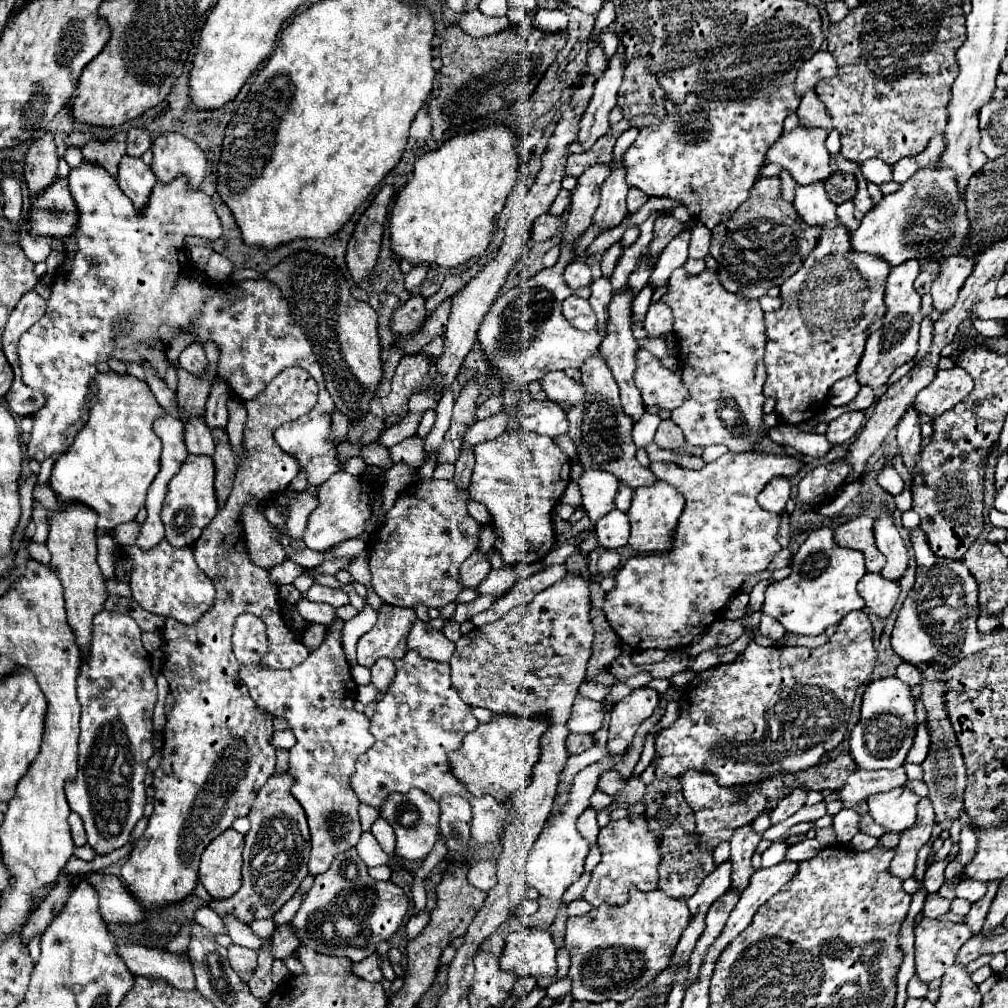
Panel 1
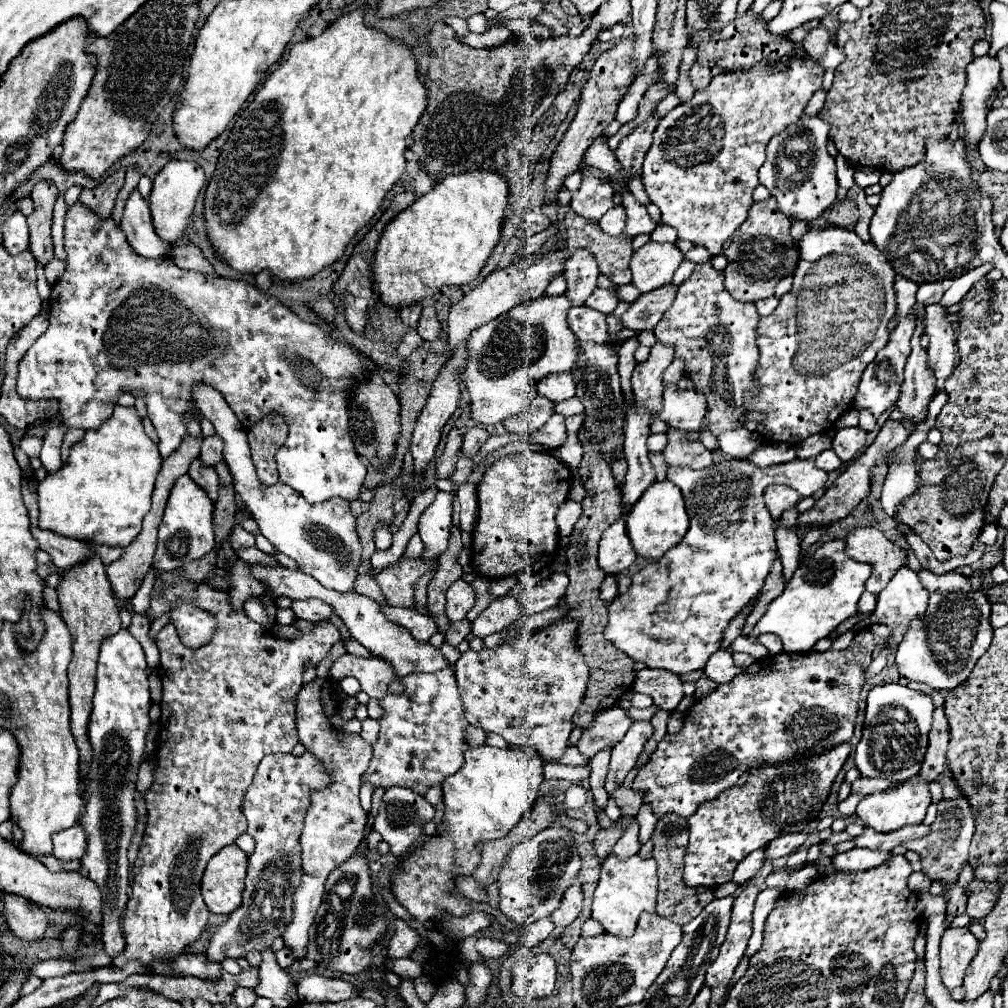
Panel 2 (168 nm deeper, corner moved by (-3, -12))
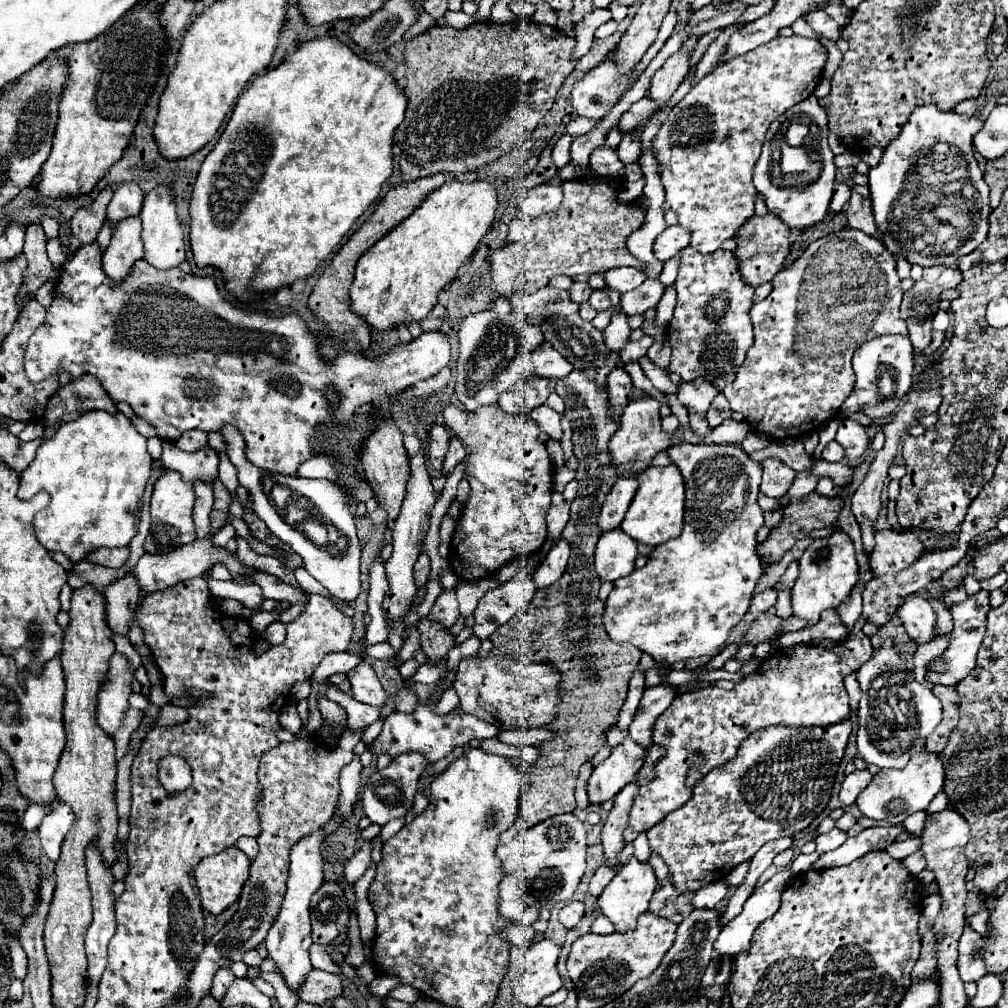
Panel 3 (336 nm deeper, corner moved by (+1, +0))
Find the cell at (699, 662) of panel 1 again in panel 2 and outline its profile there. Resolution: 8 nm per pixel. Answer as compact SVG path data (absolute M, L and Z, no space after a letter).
M832 540L822 544L814 556L806 558L794 572L792 580L786 584L782 596L768 606L768 612L760 618L748 636L740 635L732 643L730 651L733 654L748 653L756 660L768 657L769 652L759 643L758 637L760 634L772 633L782 638L786 652L808 652L820 638L828 636L846 618L854 616L858 610L858 600L864 592L864 582L870 576L870 564L852 560L844 548L844 540Z

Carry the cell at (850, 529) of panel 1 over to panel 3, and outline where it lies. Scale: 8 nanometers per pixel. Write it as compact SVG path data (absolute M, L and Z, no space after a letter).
M882 530L876 532L874 540L876 546L868 554L868 562L876 576L908 568L912 562L920 558L920 550L924 548L922 542L910 530L906 532Z

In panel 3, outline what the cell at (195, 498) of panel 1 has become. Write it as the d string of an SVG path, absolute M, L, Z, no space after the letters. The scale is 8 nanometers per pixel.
M166 470L154 484L152 500L150 500L150 514L152 514L152 528L146 536L144 550L148 554L168 554L184 544L190 544L196 540L196 526L192 520L192 508L194 508L194 486L190 482L184 482L182 476L174 470Z

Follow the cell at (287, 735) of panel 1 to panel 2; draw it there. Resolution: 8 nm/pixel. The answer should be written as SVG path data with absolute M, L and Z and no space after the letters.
M308 750L302 756L270 754L262 758L242 804L248 820L248 834L256 840L256 850L248 858L244 900L214 932L206 950L210 962L246 958L250 950L264 952L272 946L274 938L286 930L286 922L290 922L290 894L294 894L294 886L298 886L302 878L300 834L306 810L310 808L310 794L322 790L330 782L326 766Z

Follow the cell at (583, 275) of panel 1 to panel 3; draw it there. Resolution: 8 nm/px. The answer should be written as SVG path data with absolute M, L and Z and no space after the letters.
M608 288L592 290L588 304L590 304L592 308L596 308L596 310L602 310L602 308L608 308L608 310L612 310L612 302L610 302L610 298L608 298Z

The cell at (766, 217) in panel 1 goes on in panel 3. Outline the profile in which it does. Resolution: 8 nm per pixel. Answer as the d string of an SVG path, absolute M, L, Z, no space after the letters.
M754 214L752 218L748 218L740 230L734 236L736 240L736 250L734 256L738 258L738 272L742 276L742 280L746 284L750 284L752 288L770 282L774 278L774 274L782 268L788 250L790 250L790 230L786 230L786 224L778 218L774 218L774 214L764 214L758 216Z

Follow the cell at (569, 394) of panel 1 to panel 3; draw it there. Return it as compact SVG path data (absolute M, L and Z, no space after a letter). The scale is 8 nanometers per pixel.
M550 342L542 344L538 350L532 352L532 364L536 368L536 376L550 382L566 378L566 374L574 370L574 366L554 346L550 346Z

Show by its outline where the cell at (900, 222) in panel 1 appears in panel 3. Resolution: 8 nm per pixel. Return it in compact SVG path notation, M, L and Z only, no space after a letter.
M934 104L918 106L910 114L906 126L902 126L898 140L886 148L878 166L872 168L870 200L874 220L880 232L880 240L896 258L906 258L910 264L918 264L922 268L942 264L948 266L956 264L964 254L976 250L978 244L986 238L988 216L992 210L988 200L988 186L982 178L972 148L972 136L980 128L982 120L976 116L942 112Z

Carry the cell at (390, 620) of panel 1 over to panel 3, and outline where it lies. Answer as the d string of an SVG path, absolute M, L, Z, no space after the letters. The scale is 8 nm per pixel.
M362 658L360 664L348 672L348 680L352 684L352 696L356 700L378 706L378 708L384 706L386 692L384 692L380 680L376 678L372 664L368 664L366 658Z

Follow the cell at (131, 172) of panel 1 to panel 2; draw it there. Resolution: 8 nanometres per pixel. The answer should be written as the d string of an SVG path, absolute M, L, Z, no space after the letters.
M138 192L130 194L120 226L122 226L122 232L124 232L130 248L138 256L160 258L170 252L170 248L154 232L148 202Z

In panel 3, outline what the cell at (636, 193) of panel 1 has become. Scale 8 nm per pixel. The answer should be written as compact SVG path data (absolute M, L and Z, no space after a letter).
M626 134L626 138L622 138L622 142L618 144L618 156L620 156L622 164L638 162L638 158L640 158L640 136Z

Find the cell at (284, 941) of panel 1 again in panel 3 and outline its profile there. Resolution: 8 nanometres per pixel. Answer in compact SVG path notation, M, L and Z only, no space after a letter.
M218 968L218 972L214 974L214 980L212 980L212 988L210 988L210 994L216 998L216 1000L222 1000L222 996L226 994L226 990L230 988L230 984L236 980L236 976L232 974L230 968Z

